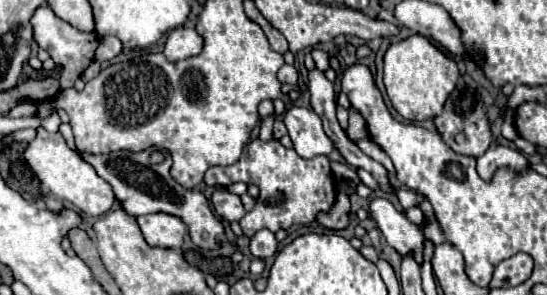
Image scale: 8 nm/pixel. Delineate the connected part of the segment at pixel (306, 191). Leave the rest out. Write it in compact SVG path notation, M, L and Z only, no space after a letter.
M253 138L243 148L239 162L231 166L213 166L205 172L207 186L227 187L240 181L255 184L261 190L255 208L239 220L239 226L249 238L263 228L277 232L281 228L291 228L295 224L311 224L317 220L319 212L331 210L337 198L329 158L315 156L311 160L305 160L293 148L285 148L279 140L263 142L261 138Z

